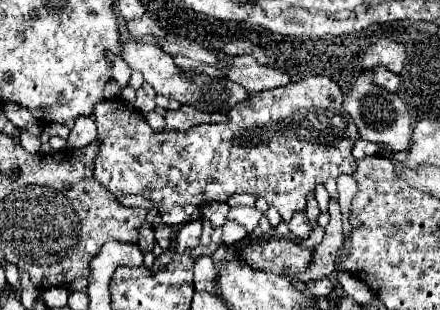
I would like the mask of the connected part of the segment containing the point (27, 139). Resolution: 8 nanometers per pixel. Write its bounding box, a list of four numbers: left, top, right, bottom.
[20,130,41,154]

